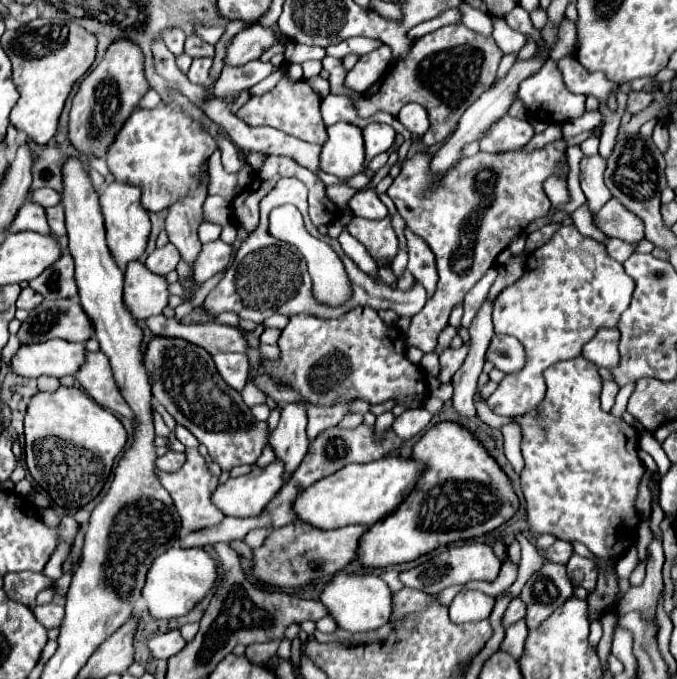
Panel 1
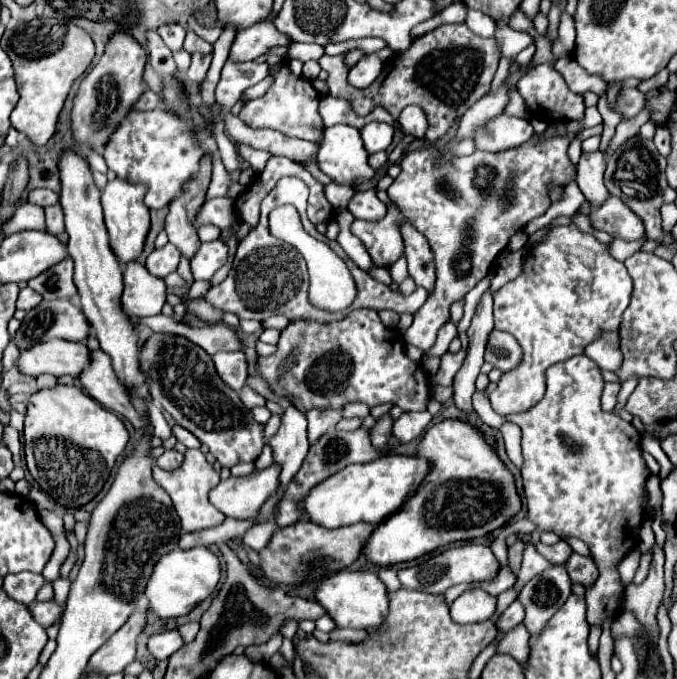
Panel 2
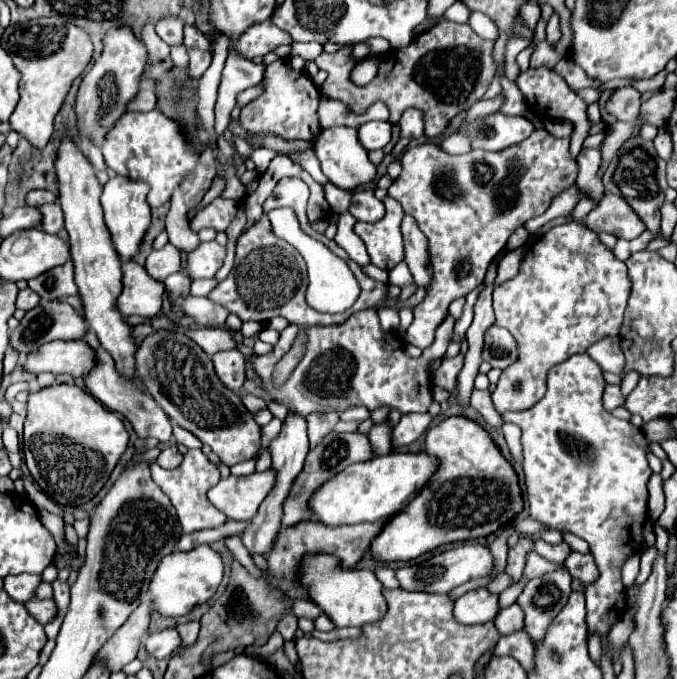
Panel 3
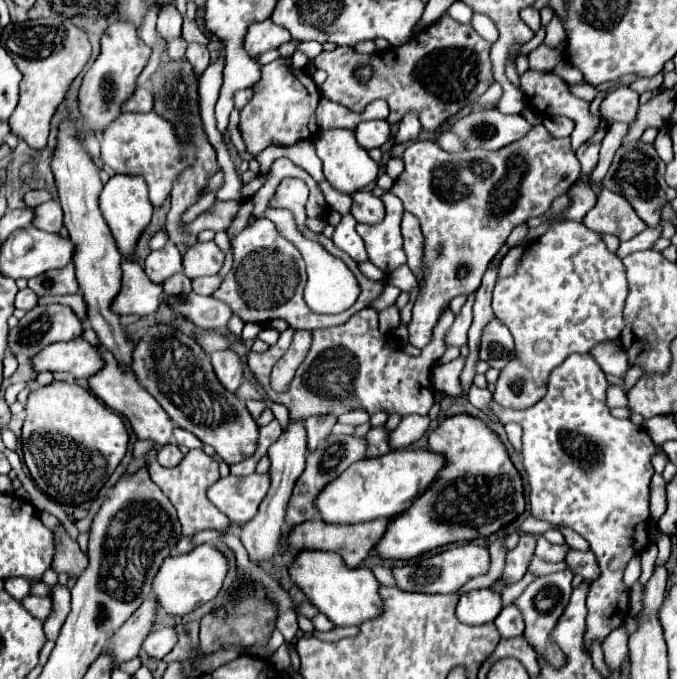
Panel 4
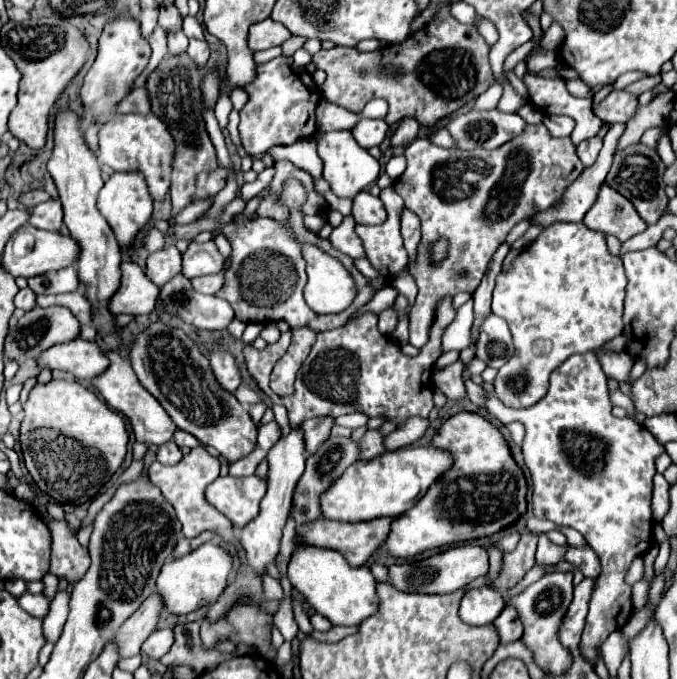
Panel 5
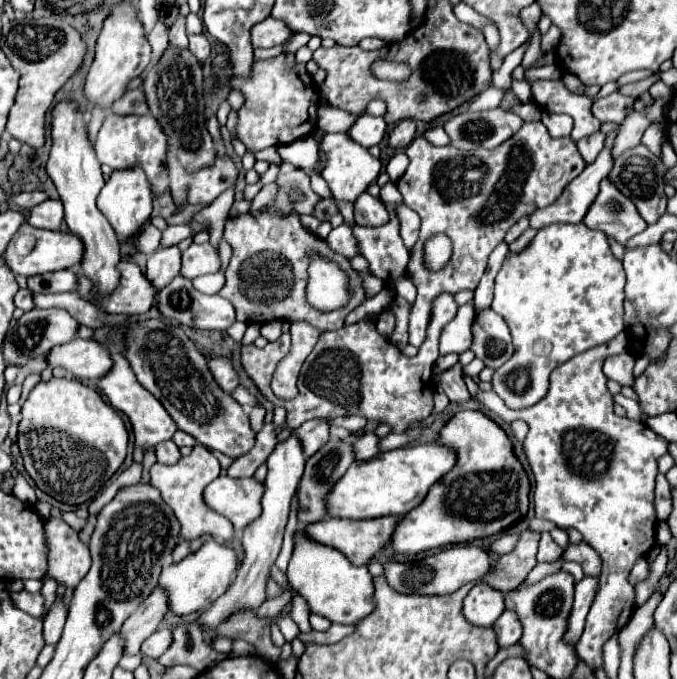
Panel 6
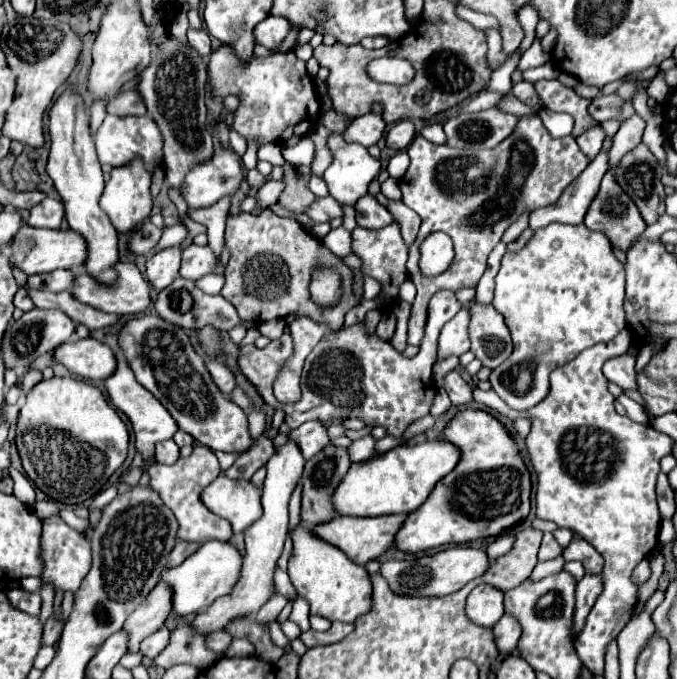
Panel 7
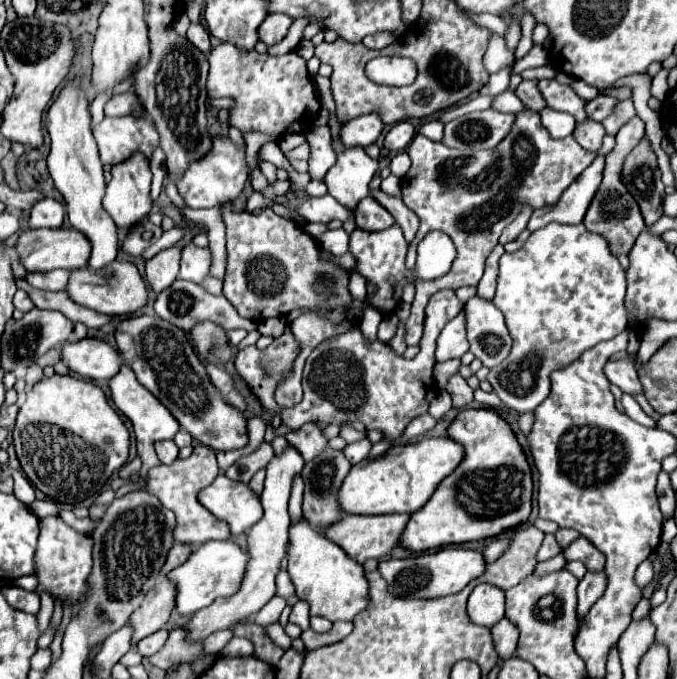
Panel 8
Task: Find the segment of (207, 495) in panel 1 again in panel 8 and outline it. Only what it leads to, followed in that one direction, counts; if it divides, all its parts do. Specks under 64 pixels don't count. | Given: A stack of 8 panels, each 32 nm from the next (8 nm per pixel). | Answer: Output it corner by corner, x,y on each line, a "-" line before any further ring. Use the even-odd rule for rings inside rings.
196,446
194,452
184,458
176,460
170,466
154,466
148,472
148,482
146,490
152,492
154,496
164,502
166,508
170,508
176,514
176,542
186,542
186,544
204,544
208,540
228,540
230,538
230,526
224,520
218,520
210,510
206,510
198,502
198,492
206,488
208,484
214,482
218,476
218,462
216,462
216,452
206,446

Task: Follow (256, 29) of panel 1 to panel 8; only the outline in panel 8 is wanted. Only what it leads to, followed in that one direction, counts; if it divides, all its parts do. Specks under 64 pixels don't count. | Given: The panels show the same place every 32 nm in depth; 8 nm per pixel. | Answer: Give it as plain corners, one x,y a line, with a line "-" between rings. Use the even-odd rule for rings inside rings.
268,14
268,18
258,28
260,42
264,42
268,48
274,46
274,44
278,44
288,34
290,24
292,24
292,18
288,18
288,16

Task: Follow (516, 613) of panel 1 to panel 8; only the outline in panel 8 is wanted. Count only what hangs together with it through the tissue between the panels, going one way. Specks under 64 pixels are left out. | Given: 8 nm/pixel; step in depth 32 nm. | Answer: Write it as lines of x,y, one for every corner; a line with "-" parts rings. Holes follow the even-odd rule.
502,618
498,624
492,626
492,636
494,636
496,652
502,660
510,658
516,652
520,632
518,632
518,626
514,622
510,622
508,618

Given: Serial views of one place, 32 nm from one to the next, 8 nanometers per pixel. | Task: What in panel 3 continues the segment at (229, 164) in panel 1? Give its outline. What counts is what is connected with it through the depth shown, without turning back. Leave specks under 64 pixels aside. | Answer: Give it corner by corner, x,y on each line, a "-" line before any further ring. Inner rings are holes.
230,44
230,54
226,60
226,66
222,70
222,82
218,86
218,102
216,102
216,134
218,134
218,148
220,152
226,156
230,166
236,166
234,162
234,144
224,136
226,126
228,126
228,118
232,108
236,106
236,98
244,88
256,86
266,72
266,64
258,62
258,60
244,60
240,56
236,56
236,52
232,50

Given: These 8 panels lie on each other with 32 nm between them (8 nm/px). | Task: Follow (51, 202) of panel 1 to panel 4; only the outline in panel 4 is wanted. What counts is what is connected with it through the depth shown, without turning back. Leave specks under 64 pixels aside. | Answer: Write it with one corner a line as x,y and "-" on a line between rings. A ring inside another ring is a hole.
30,190
24,194
24,202
28,208
36,208
38,204
44,204
44,202
50,202
54,196
46,190

